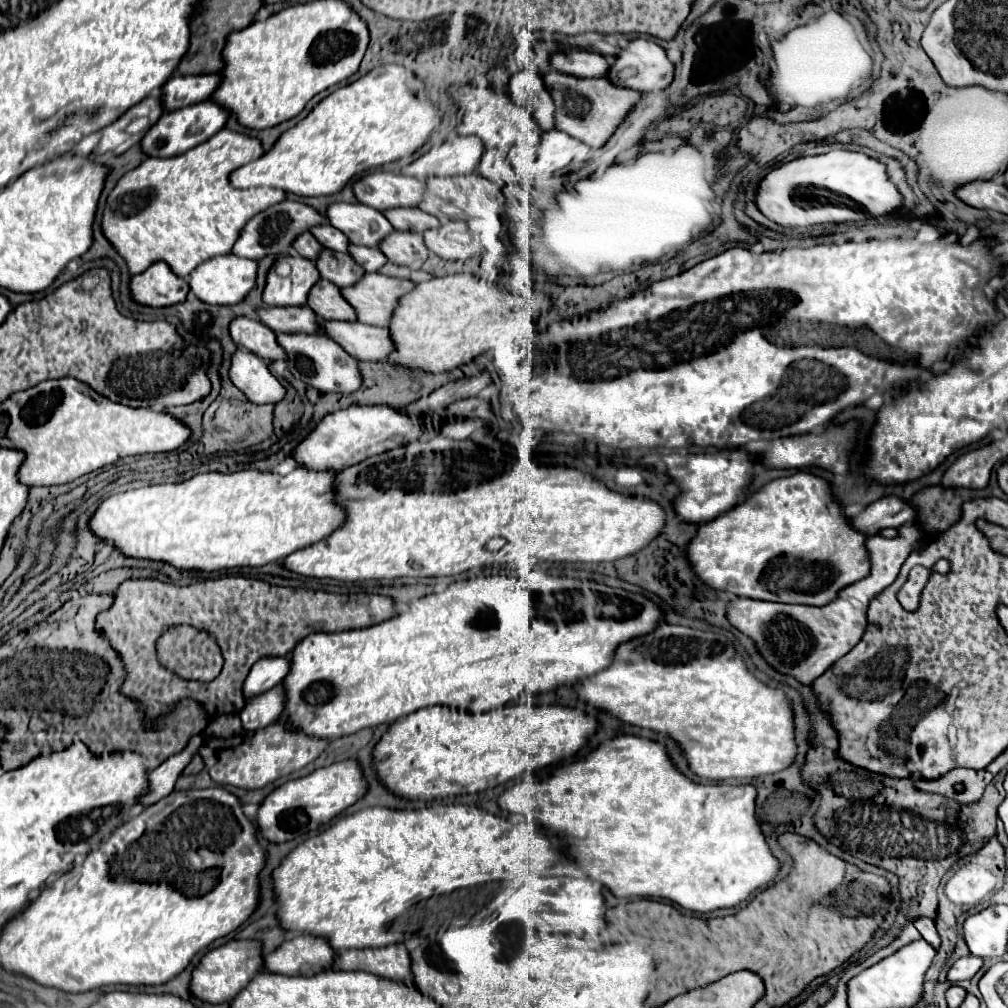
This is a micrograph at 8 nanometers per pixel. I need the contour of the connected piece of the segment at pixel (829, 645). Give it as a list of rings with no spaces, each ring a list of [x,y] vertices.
[[[909,524],[899,528],[899,538],[893,540],[871,536],[865,540],[871,564],[869,574],[863,580],[857,580],[855,584],[843,588],[837,594],[837,598],[831,600],[829,604],[817,608],[817,606],[775,604],[751,598],[733,598],[727,604],[727,620],[733,628],[737,628],[755,642],[757,652],[773,670],[795,678],[799,684],[809,686],[829,666],[833,666],[841,656],[845,656],[849,650],[853,650],[859,644],[867,626],[869,602],[881,590],[885,590],[897,580],[899,570],[909,554],[917,548],[927,546],[927,542],[931,542],[933,538],[935,536],[923,536],[919,528],[911,528]]]

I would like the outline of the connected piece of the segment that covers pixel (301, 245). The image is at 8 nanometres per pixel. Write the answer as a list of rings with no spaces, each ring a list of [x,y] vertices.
[[[303,232],[303,234],[299,234],[299,236],[293,240],[293,248],[297,250],[299,256],[317,260],[317,256],[319,256],[319,252],[321,252],[323,246],[315,240],[315,236],[311,236],[311,232]]]

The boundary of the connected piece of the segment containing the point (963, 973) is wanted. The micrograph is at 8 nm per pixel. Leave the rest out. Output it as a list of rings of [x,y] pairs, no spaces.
[[[963,956],[959,960],[953,962],[953,966],[947,972],[947,980],[949,982],[959,982],[959,980],[967,980],[971,978],[979,968],[981,968],[983,960],[977,956]]]

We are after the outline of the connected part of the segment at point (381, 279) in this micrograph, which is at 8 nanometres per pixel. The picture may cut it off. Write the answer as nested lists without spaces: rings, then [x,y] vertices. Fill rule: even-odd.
[[[367,272],[357,284],[341,288],[339,292],[353,306],[359,322],[383,328],[387,326],[387,318],[391,318],[399,296],[411,292],[413,286],[415,284],[411,284],[411,280]]]

